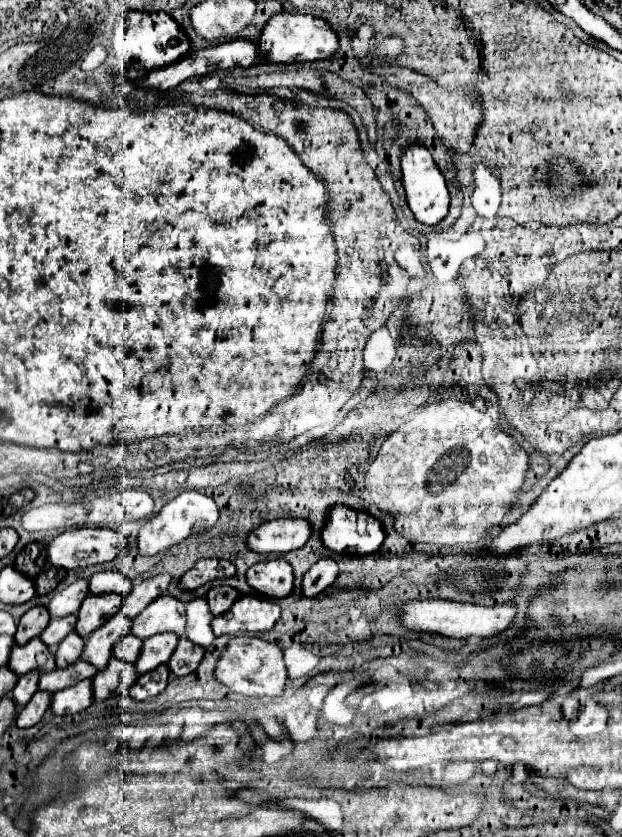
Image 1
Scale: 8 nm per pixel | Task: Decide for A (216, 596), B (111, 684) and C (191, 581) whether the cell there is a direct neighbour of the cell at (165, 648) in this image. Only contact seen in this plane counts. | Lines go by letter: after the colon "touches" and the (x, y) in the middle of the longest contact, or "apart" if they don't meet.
A: apart
B: touches (135, 669)
C: apart

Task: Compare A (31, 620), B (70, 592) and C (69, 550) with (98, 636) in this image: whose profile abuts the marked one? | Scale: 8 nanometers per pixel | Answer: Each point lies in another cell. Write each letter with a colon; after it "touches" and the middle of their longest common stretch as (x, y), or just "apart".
A: apart
B: apart
C: apart

